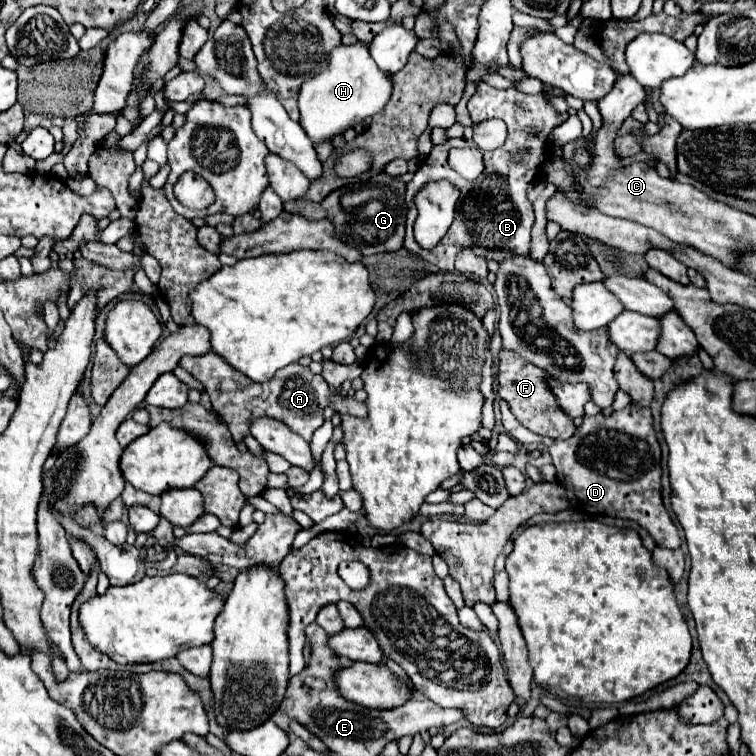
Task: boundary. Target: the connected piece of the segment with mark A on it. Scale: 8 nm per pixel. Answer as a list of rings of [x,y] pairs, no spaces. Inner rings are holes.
[[[208,352],[202,356],[184,356],[180,366],[190,372],[196,380],[204,384],[204,390],[208,392],[212,400],[214,412],[226,420],[228,430],[234,438],[234,442],[242,442],[250,434],[250,426],[258,418],[274,418],[284,422],[292,432],[302,436],[306,442],[310,442],[312,432],[324,424],[322,410],[326,404],[332,404],[338,414],[352,414],[352,416],[366,416],[366,406],[362,402],[354,402],[352,398],[342,398],[338,394],[328,392],[328,384],[322,376],[312,374],[310,368],[300,366],[298,362],[278,370],[274,378],[266,384],[250,382],[244,374],[230,368],[218,354]]]

